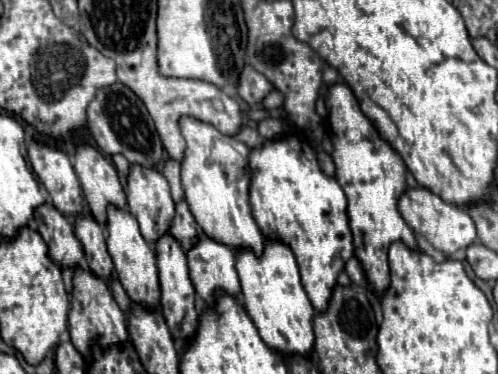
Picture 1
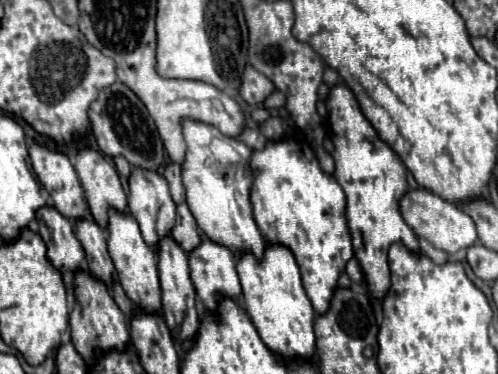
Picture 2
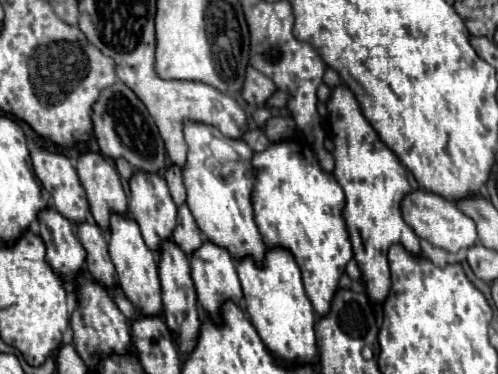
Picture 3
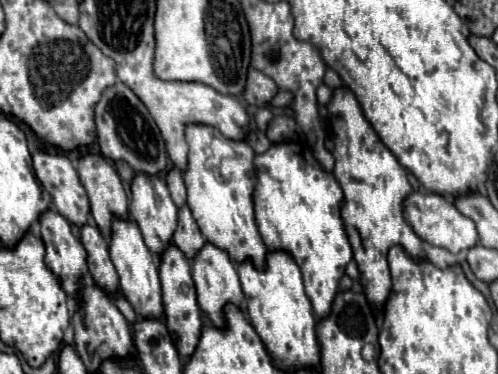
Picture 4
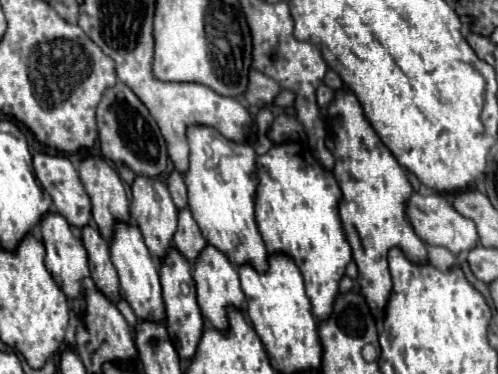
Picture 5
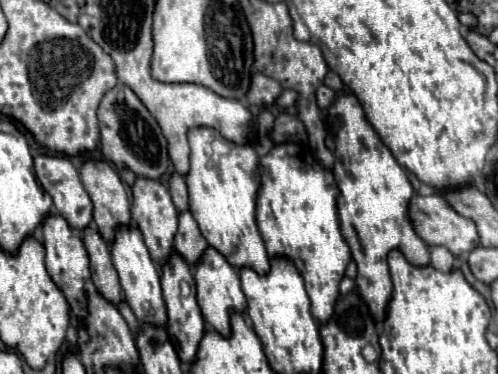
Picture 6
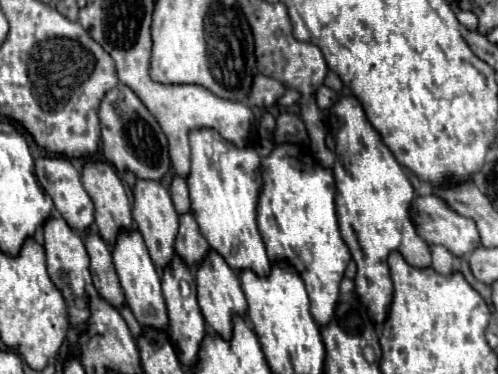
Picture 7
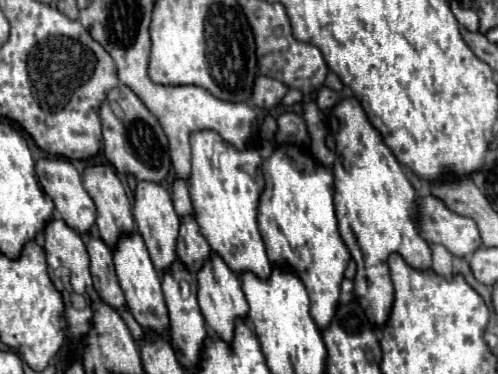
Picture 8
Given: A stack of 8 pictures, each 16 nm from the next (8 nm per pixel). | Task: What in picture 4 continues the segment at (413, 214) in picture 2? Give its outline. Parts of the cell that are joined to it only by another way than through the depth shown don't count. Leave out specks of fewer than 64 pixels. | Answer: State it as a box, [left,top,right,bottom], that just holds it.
[404,192,478,254]

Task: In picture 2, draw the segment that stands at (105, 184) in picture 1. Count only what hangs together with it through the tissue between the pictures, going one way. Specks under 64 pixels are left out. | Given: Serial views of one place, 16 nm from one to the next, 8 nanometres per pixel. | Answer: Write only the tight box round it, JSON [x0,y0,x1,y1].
[76,148,128,228]

